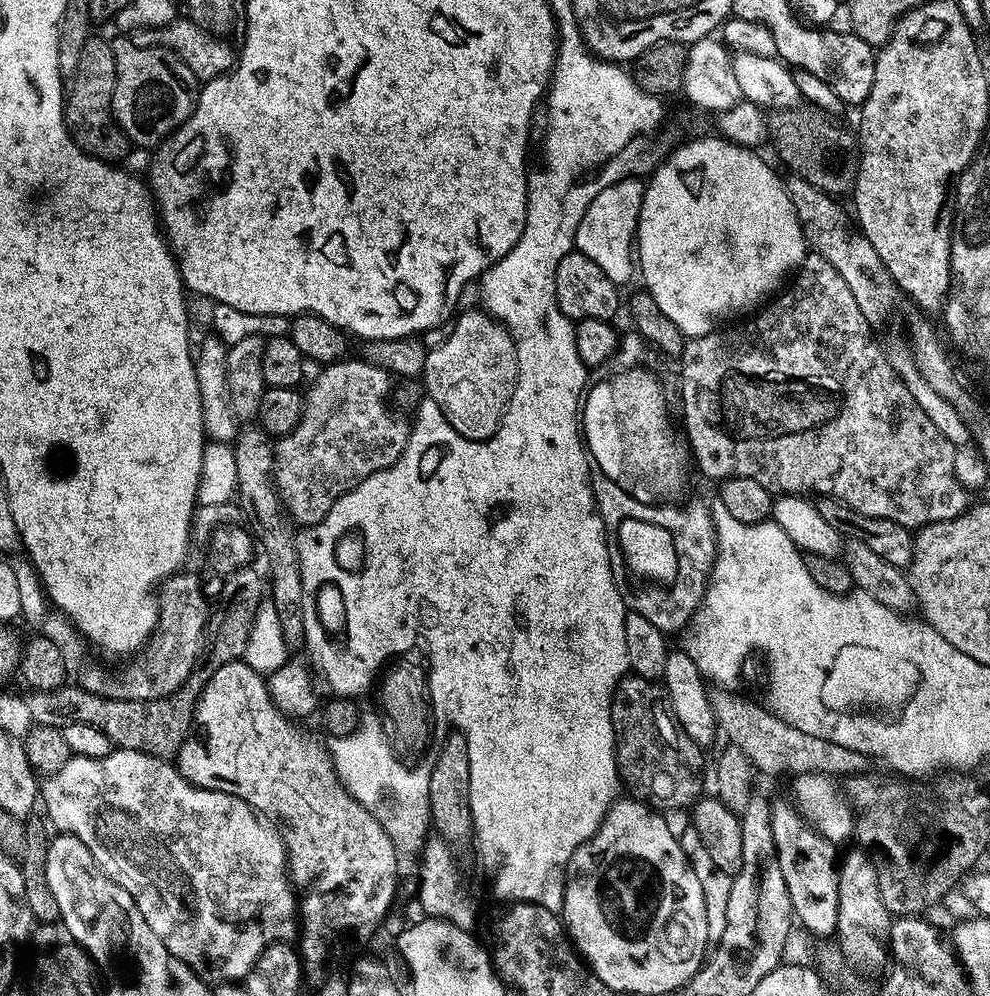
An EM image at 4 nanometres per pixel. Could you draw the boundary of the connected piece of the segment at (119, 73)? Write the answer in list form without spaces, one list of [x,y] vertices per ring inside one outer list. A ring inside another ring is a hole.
[[[132,38],[120,39],[124,40],[111,41],[116,63],[112,112],[133,145],[141,144],[142,147],[152,150],[165,143],[177,128],[192,117],[192,112],[196,109],[198,81],[190,66],[186,66],[186,62],[182,62],[175,52],[159,46],[149,46],[143,42],[135,44]]]

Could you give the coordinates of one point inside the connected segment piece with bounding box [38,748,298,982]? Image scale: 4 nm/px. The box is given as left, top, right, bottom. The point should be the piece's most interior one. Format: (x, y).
(211, 879)

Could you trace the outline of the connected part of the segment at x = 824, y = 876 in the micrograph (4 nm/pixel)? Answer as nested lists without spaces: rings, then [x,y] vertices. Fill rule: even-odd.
[[[777,803],[773,807],[772,829],[774,830],[776,853],[782,866],[782,876],[786,878],[786,886],[790,890],[790,902],[795,919],[798,921],[799,927],[804,928],[806,932],[812,933],[815,937],[835,937],[838,926],[838,882],[840,878],[837,845],[829,842],[822,834],[815,832],[795,807],[785,804]]]

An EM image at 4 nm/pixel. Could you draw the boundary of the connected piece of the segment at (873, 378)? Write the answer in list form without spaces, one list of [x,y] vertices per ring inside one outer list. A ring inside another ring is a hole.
[[[809,251],[795,276],[791,281],[792,289],[789,292],[781,291],[767,305],[769,308],[765,312],[757,311],[753,320],[748,320],[737,328],[724,326],[704,336],[691,337],[685,343],[684,353],[678,357],[680,400],[684,403],[683,431],[686,433],[686,443],[699,475],[701,472],[713,482],[727,480],[729,476],[754,478],[754,482],[766,486],[766,490],[773,494],[816,492],[817,497],[833,496],[841,505],[853,508],[858,514],[870,518],[890,518],[890,522],[898,522],[909,530],[919,530],[925,524],[961,516],[969,507],[970,492],[954,475],[954,454],[957,445],[950,443],[938,431],[937,421],[928,417],[927,410],[916,401],[916,396],[908,389],[907,382],[896,373],[896,368],[888,361],[883,346],[872,337],[873,325],[868,323],[862,310],[858,310],[858,302],[854,302],[854,294],[850,294],[850,286],[846,286],[842,274],[838,274],[838,270],[834,270],[834,266],[826,262],[826,258],[822,258],[817,252]]]

